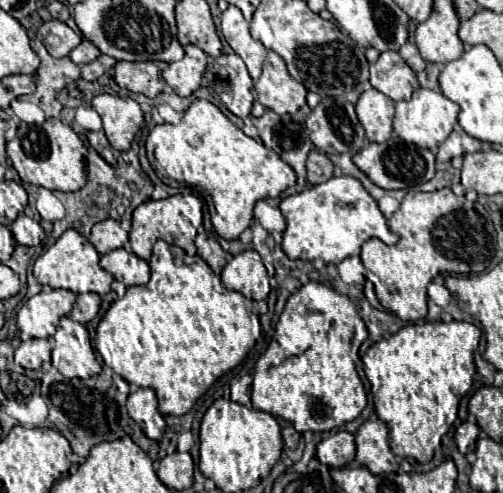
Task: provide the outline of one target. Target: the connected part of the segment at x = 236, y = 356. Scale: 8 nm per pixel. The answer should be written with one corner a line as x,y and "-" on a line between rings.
158,240
148,264
152,270
150,282
146,286
130,286
102,316
96,328
96,348
104,362
126,382
140,388
152,388
158,396
158,410
162,414
182,416
192,410
196,400
222,374
244,360
248,350
262,335
260,319
252,312
252,301
238,292
227,290
220,276
214,274
200,256
188,256
178,246

